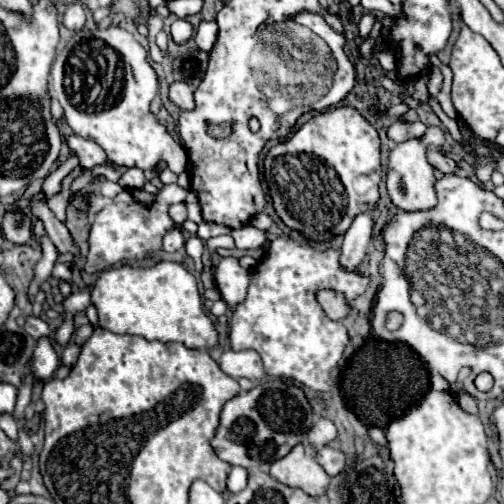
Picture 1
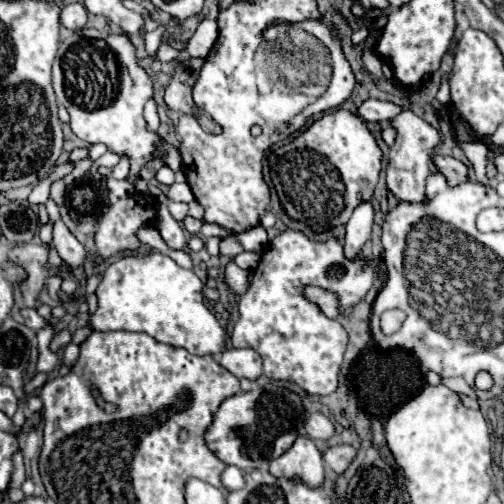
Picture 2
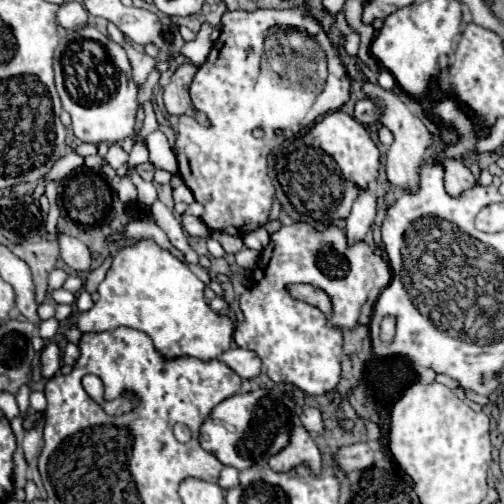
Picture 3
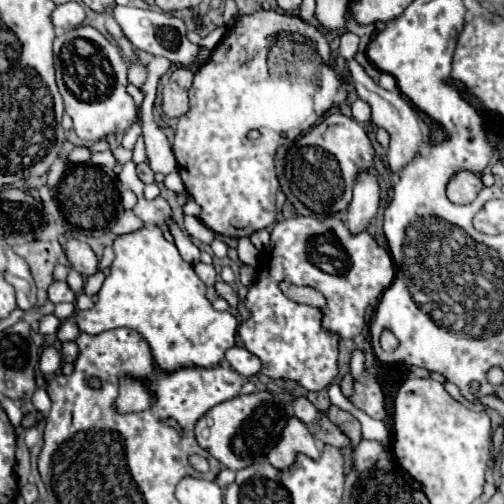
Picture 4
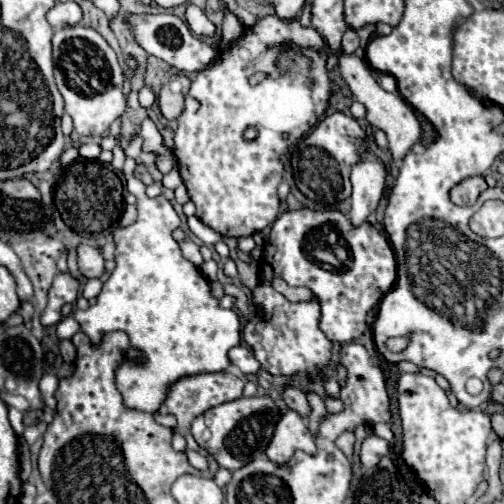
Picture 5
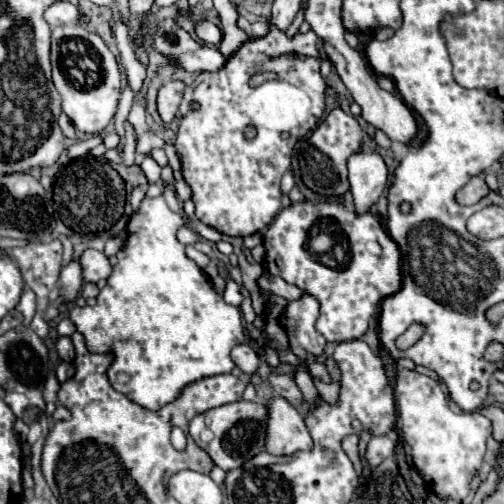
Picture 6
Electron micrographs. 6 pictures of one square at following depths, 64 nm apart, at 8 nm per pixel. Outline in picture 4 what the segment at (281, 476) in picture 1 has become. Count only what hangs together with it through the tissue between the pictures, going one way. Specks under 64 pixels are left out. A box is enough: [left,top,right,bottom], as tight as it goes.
[268,418,320,468]

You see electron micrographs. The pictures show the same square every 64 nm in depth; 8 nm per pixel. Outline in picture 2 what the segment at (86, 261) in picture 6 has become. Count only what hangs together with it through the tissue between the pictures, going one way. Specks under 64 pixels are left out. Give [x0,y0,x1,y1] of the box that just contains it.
[52,220,86,268]

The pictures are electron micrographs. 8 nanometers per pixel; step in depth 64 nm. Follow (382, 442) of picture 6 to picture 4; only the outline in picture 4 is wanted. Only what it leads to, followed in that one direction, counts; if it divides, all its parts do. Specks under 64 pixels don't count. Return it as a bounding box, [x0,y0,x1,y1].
[352,440,386,472]

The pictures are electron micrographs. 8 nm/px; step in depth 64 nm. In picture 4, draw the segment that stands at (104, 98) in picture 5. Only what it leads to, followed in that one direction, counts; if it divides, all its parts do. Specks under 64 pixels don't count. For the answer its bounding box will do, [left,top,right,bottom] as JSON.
[54,26,136,142]

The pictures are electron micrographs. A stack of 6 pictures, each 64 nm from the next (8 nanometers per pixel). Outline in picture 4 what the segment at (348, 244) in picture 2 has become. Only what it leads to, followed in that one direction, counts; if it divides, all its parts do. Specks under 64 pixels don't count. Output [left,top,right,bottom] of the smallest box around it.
[348,172,380,234]

